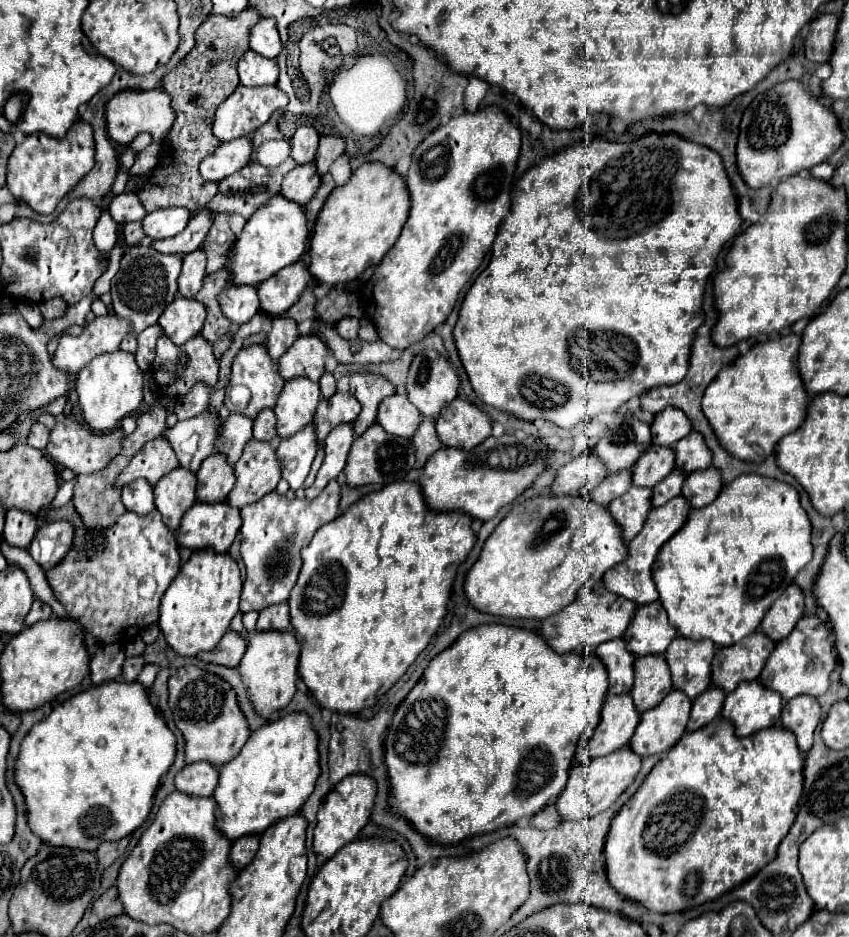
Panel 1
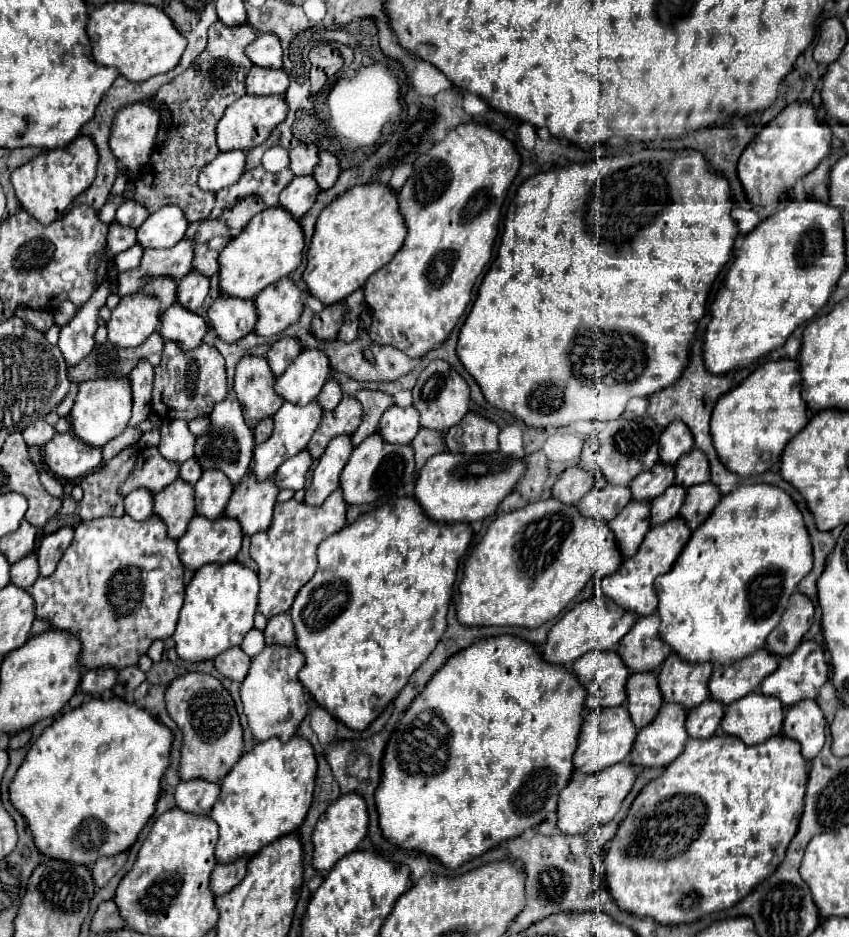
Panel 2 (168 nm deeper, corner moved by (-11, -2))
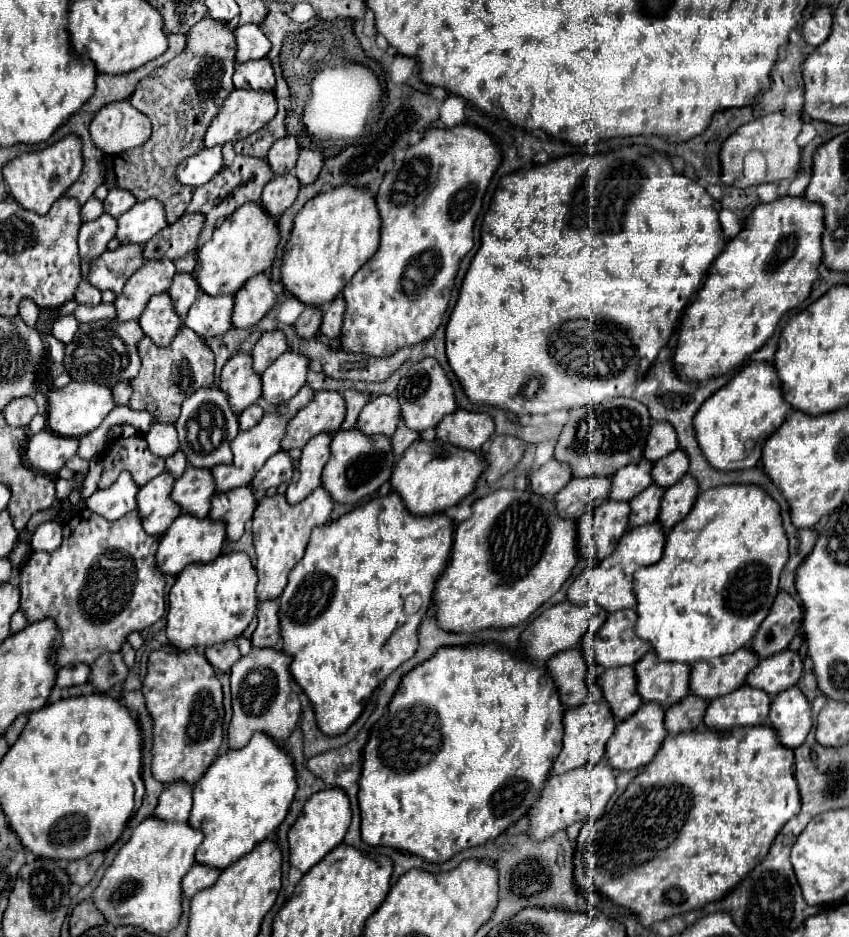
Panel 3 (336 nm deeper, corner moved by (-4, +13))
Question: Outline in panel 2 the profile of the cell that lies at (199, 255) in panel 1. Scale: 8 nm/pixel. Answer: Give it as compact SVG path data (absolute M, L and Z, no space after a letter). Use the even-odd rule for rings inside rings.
M190 271L184 281L178 287L178 303L190 311L198 311L198 307L204 303L208 295L210 281L204 275L198 275L196 271Z

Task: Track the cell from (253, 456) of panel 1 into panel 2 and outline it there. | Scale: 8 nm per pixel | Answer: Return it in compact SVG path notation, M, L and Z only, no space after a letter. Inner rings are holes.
M248 473L244 483L234 489L224 515L238 519L244 535L254 535L270 525L270 515L276 505L278 487L268 479L266 483L254 483L254 475Z

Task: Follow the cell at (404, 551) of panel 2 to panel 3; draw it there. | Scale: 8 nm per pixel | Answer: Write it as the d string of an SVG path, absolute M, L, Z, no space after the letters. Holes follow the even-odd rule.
M389 492L387 496L377 496L377 498L361 504L361 506L357 506L355 510L343 514L341 518L313 530L309 546L305 550L305 556L291 570L289 584L285 586L283 594L279 596L279 606L281 606L279 608L279 620L281 620L283 650L293 656L293 662L291 662L293 678L303 688L303 692L309 696L309 700L313 702L313 708L315 708L315 714L317 714L317 724L325 734L329 734L329 736L343 734L359 718L359 714L365 708L367 700L371 698L373 690L399 664L403 664L405 660L409 660L415 654L415 650L417 650L417 630L419 630L419 624L423 622L423 616L425 616L425 612L427 612L427 608L429 608L429 604L433 600L433 590L435 590L437 578L441 576L441 572L443 572L443 568L447 564L451 546L453 546L453 532L455 532L455 522L447 514L413 516L405 508L405 504L403 504L403 500L401 500L401 496L397 492Z

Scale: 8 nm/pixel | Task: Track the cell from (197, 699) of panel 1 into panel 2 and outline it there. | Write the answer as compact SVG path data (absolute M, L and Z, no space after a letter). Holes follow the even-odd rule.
M186 673L168 683L164 699L168 715L182 731L178 765L180 781L192 779L204 779L210 783L222 781L242 755L242 727L230 693L222 687L218 679L206 673Z

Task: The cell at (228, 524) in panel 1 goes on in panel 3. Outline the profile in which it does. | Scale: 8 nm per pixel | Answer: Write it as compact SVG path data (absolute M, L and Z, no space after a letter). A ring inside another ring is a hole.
M181 514L177 520L173 520L169 530L161 536L161 544L157 550L157 564L165 574L179 574L187 564L193 564L193 562L207 564L221 554L225 536L227 536L225 524L221 520Z

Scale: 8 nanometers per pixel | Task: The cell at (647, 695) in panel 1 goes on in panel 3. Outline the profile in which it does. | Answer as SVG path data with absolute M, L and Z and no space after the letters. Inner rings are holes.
M607 668L601 672L597 686L601 686L605 700L619 722L631 716L631 712L637 712L643 704L643 700L639 700L639 692L635 692L633 668Z

